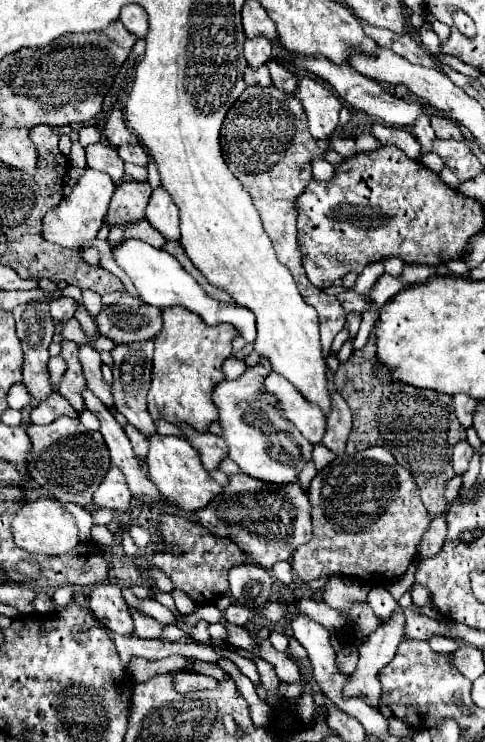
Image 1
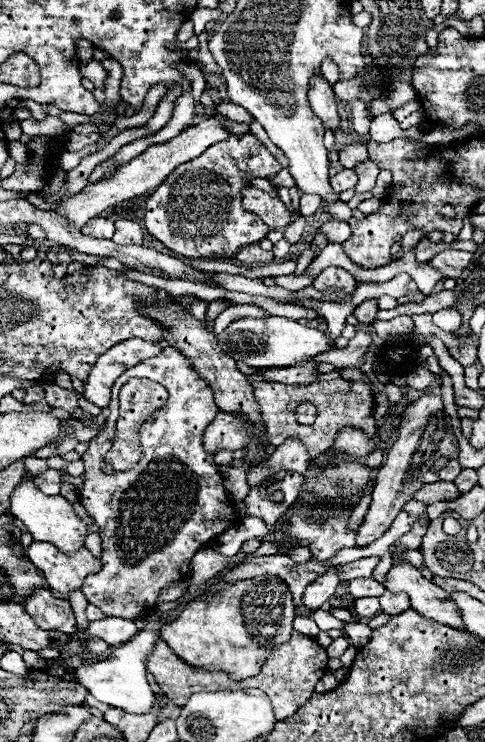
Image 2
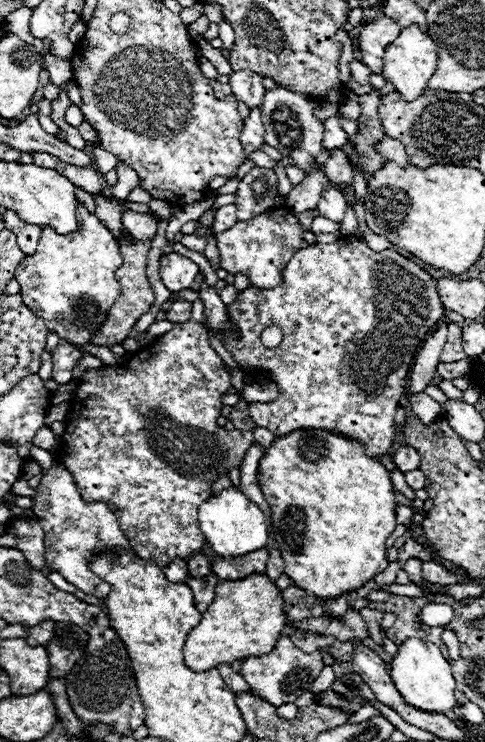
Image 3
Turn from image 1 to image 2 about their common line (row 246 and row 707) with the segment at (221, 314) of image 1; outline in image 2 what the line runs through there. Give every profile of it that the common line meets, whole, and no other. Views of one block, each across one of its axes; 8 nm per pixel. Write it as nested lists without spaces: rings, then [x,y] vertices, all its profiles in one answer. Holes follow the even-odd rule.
[[[164,612],[164,614],[152,614],[150,622],[146,624],[146,628],[142,632],[136,634],[136,638],[132,638],[130,642],[122,644],[118,650],[112,652],[110,658],[106,658],[104,662],[96,662],[92,666],[80,666],[78,670],[74,670],[76,680],[92,694],[96,696],[100,702],[112,706],[112,708],[120,708],[124,712],[130,714],[144,714],[144,712],[152,712],[156,698],[154,692],[146,680],[146,664],[144,658],[148,656],[148,652],[152,652],[154,648],[154,640],[158,640],[160,636],[160,628],[164,624],[168,624],[168,616],[172,612]]]

